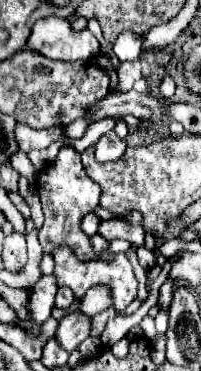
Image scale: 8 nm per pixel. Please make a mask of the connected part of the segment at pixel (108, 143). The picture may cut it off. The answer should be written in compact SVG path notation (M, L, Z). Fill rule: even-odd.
M112 130L97 140L94 149L97 160L117 161L125 153L127 142L119 138Z

